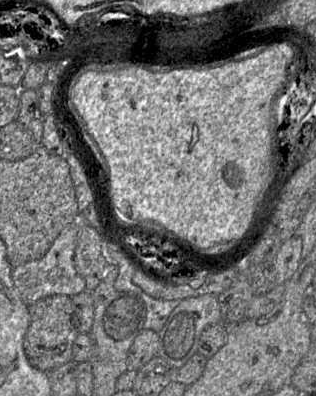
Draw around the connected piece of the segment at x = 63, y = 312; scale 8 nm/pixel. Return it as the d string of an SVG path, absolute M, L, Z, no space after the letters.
M52 295L28 306L30 325L24 337L25 355L34 368L50 372L72 361L72 347L78 332L74 327L74 305L71 297Z

